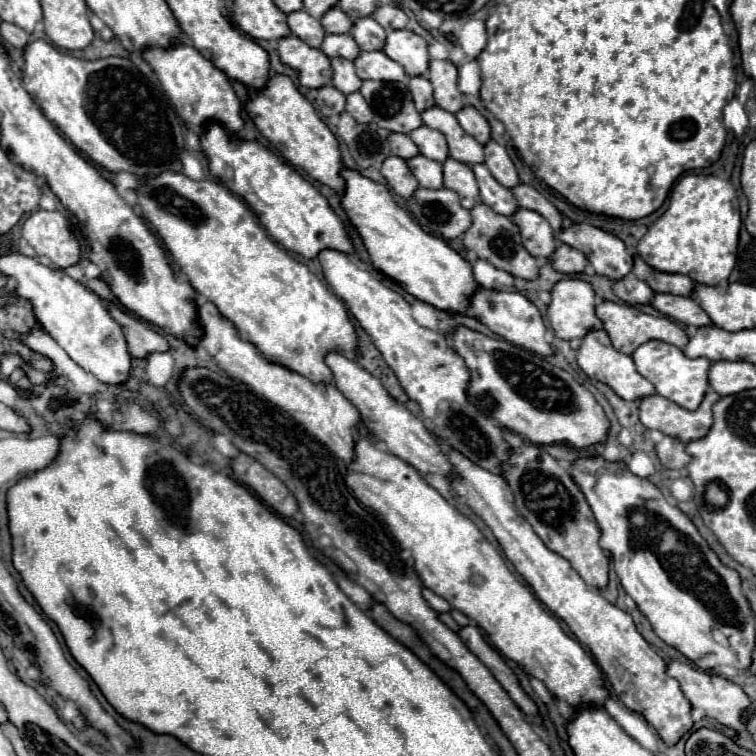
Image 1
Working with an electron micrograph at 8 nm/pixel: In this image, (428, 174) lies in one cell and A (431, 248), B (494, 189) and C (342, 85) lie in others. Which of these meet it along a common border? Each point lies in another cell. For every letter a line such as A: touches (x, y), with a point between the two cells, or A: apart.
A: apart
B: apart
C: apart

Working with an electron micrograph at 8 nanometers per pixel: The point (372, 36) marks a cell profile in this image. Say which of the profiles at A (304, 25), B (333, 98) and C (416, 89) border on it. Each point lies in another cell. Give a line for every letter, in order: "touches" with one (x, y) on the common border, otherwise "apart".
A: apart
B: apart
C: apart

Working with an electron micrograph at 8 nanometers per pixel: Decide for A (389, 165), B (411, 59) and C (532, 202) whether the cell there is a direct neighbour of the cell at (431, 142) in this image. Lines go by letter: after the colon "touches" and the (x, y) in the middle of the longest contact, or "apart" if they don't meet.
A: apart
B: apart
C: apart

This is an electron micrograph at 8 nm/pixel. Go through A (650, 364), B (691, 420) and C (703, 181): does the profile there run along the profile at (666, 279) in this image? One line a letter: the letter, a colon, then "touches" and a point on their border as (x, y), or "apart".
A: apart
B: apart
C: touches (663, 271)

